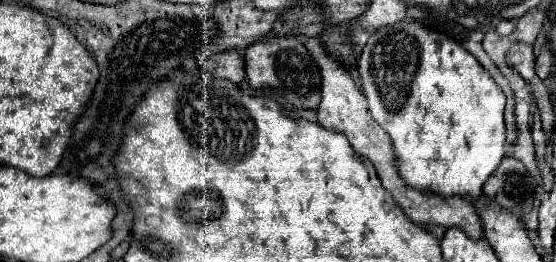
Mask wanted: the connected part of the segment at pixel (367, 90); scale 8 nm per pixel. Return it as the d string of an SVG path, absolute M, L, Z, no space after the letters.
M400 20L394 26L384 26L370 34L358 58L356 74L372 120L392 140L394 162L406 186L420 192L434 192L442 198L460 196L472 202L478 200L486 180L506 156L506 96L478 60L456 40L418 22Z

